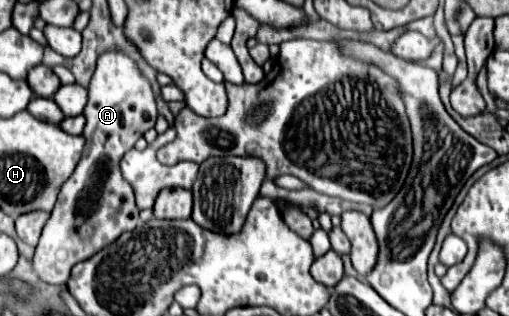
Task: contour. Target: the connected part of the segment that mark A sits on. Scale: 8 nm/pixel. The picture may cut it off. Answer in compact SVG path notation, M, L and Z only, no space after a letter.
M118 51L100 55L88 85L88 103L82 115L86 117L82 135L86 139L84 155L60 189L56 207L42 229L32 261L38 277L52 285L66 283L76 263L92 257L124 231L132 231L138 225L138 207L130 183L120 175L120 159L154 127L158 117L150 83L142 77L136 63Z

